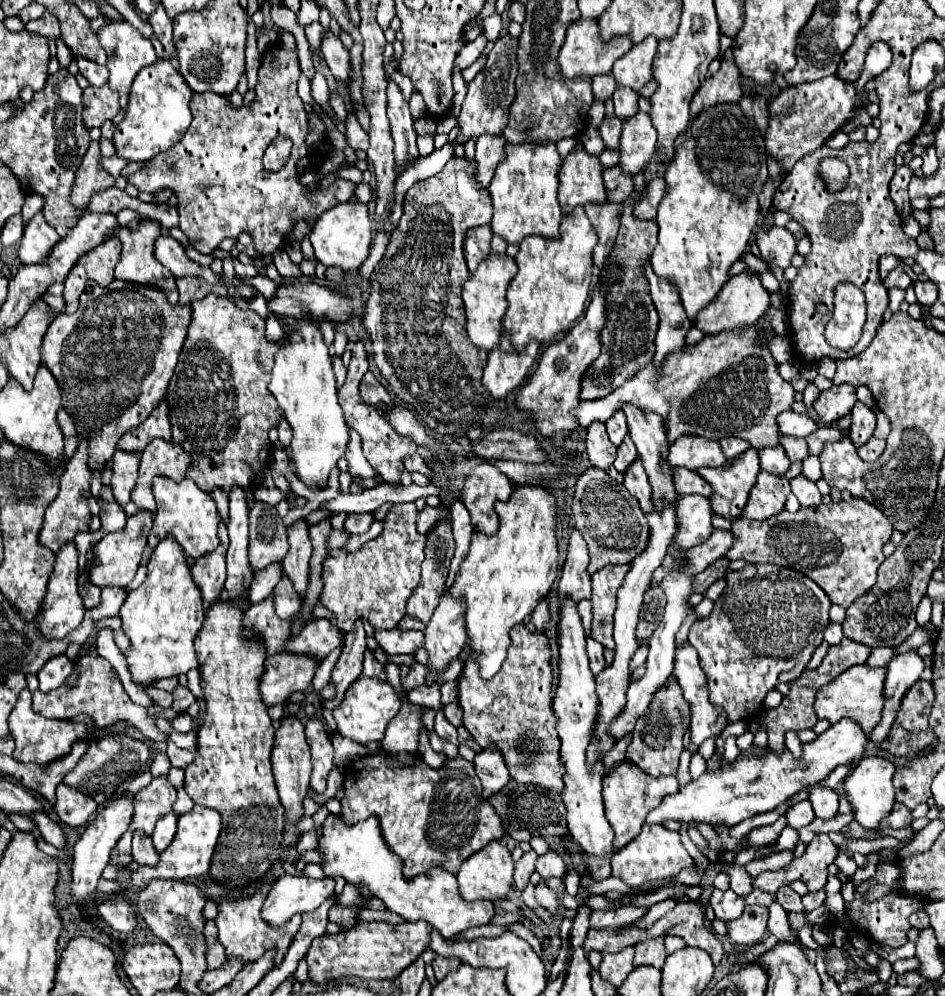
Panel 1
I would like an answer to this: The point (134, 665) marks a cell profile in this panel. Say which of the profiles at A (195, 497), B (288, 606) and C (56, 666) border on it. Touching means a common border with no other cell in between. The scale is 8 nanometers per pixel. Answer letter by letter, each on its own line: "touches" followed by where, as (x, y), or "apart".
A: touches (174, 540)
B: apart
C: apart

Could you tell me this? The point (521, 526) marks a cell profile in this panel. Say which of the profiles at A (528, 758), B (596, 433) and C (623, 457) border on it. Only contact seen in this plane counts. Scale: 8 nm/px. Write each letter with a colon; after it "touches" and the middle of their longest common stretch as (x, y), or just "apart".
A: touches (502, 661)
B: apart
C: apart

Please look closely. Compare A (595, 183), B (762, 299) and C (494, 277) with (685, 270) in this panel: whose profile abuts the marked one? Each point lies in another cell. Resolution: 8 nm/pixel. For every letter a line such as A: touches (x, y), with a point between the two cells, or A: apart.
A: apart
B: touches (710, 301)
C: apart

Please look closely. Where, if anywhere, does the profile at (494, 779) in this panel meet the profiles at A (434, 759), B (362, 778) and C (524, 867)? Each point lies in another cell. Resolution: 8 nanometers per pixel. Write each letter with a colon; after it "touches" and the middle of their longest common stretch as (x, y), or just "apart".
A: apart
B: touches (480, 782)
C: apart

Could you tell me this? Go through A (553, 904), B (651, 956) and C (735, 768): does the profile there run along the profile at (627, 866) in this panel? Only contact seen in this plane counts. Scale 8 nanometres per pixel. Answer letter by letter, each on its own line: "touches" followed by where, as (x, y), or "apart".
A: apart
B: apart
C: touches (653, 824)

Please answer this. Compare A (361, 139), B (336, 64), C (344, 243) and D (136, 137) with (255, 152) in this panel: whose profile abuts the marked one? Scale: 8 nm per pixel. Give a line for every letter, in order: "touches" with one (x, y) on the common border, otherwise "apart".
A: apart
B: apart
C: touches (334, 206)
D: touches (182, 135)

